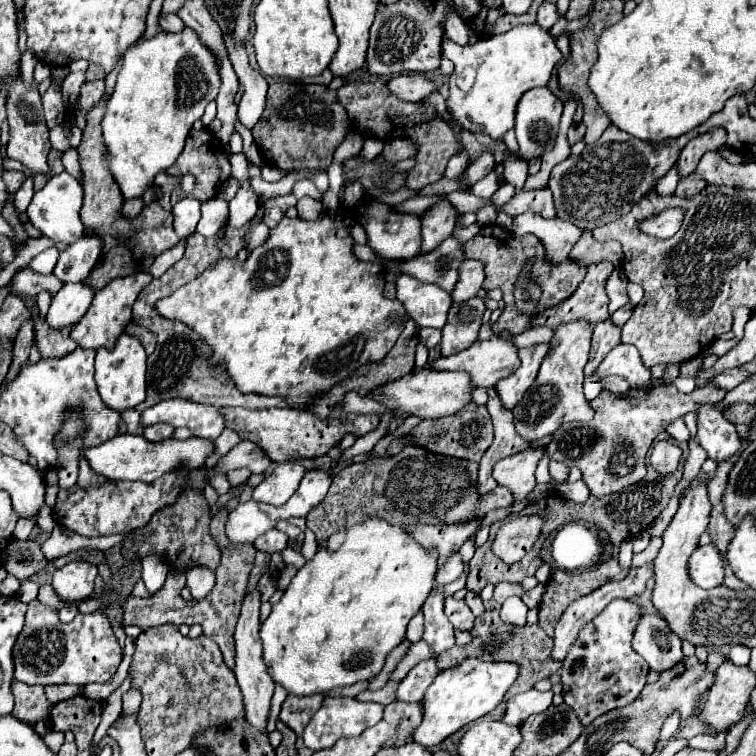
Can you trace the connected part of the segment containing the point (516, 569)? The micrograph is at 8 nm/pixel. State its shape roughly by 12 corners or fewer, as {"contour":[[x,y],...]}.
{"contour":[[498,524],[470,560],[466,588],[486,582],[522,582],[542,564],[540,552],[506,564],[492,552]]}

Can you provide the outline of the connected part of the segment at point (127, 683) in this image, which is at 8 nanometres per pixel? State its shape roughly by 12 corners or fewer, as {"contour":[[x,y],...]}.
{"contour":[[128,675],[103,701],[101,722],[93,737],[95,751],[122,712],[122,696],[131,687]]}

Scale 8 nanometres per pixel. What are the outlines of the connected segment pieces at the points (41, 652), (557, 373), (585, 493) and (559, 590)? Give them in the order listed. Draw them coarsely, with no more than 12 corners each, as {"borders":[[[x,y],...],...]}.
{"borders":[[[38,600],[14,646],[28,684],[108,682],[122,648],[102,612],[62,624]],[[560,326],[536,382],[512,410],[536,442],[590,422],[582,392],[592,330]],[[582,479],[563,484],[558,495],[575,503],[584,503],[590,491]],[[616,558],[570,574],[552,572],[540,600],[548,636],[572,602],[628,570]]]}

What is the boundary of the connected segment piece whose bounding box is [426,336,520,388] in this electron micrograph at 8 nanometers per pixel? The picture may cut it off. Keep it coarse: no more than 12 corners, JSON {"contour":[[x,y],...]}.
{"contour":[[498,336],[478,340],[430,370],[464,370],[490,388],[518,368],[518,348]]}

